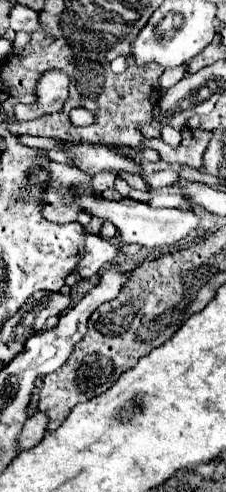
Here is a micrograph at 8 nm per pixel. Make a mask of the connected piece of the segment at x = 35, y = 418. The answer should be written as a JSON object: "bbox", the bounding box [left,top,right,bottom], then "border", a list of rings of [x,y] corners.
{"bbox":[20,411,48,449],"border":[[[36,411],[28,423],[24,423],[24,431],[20,435],[20,449],[28,449],[28,447],[34,447],[42,441],[44,433],[46,433],[46,425],[48,425],[48,417],[46,413],[42,411]]]}

